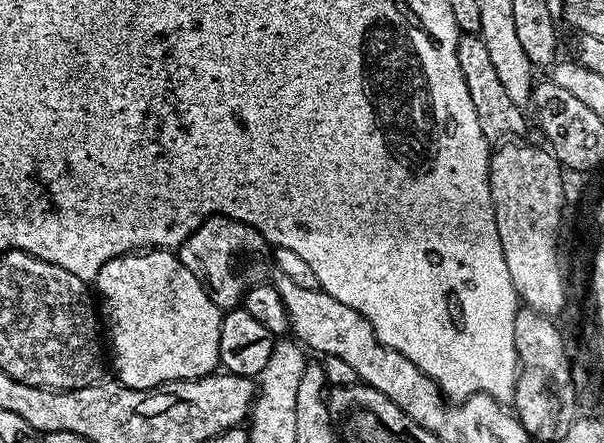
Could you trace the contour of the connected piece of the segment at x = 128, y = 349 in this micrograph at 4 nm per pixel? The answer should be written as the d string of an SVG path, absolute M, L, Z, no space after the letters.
M142 250L107 260L97 273L95 294L107 331L107 346L113 349L111 370L117 373L114 374L116 381L122 386L154 391L170 382L205 378L218 369L219 328L223 312L211 300L200 277L187 272L173 250Z

